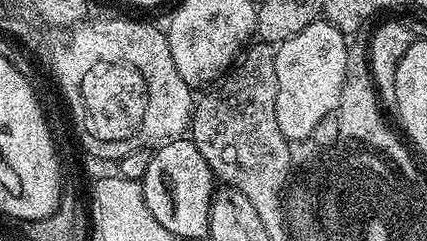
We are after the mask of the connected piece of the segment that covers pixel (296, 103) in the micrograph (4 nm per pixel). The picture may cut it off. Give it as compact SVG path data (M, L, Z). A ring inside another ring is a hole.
M322 17L316 19L307 29L299 29L295 37L276 44L275 77L277 96L275 97L275 117L279 117L279 129L287 140L297 140L321 115L339 105L339 93L343 93L343 81L347 73L346 32L341 31Z

